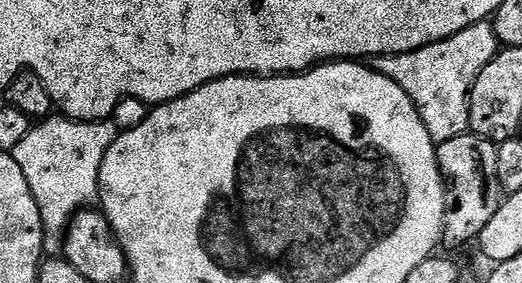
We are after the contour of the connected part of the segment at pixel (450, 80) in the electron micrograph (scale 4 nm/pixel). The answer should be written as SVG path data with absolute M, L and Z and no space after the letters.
M491 22L475 23L454 37L414 49L410 53L377 55L371 60L373 71L390 77L414 101L433 143L439 145L450 141L450 137L469 134L470 93L478 73L490 65L496 56L498 40L496 29Z

